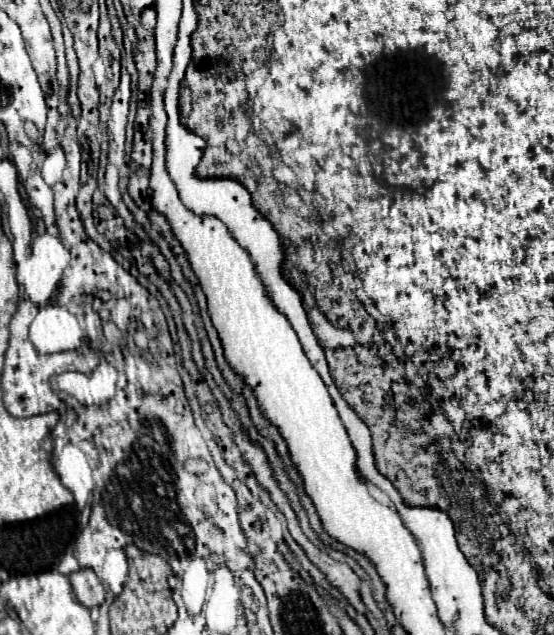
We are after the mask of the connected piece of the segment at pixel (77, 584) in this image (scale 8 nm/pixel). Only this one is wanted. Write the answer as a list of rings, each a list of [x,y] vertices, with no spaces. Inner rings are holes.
[[[79,569],[71,573],[69,579],[77,601],[85,607],[99,607],[105,601],[105,589],[93,569]]]

